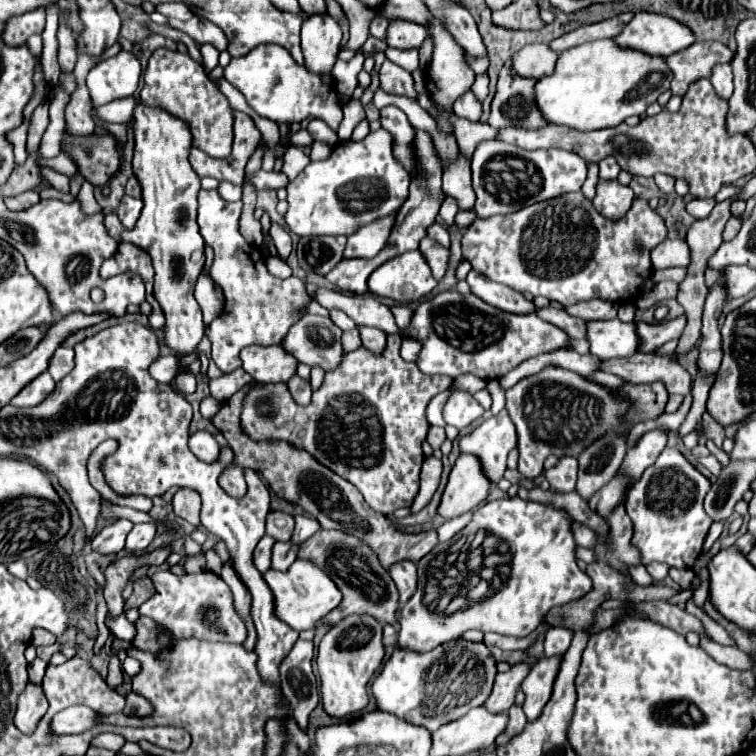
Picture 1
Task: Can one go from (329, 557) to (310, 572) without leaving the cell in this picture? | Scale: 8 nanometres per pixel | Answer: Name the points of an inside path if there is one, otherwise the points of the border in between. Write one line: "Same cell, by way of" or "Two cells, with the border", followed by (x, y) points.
Two cells, with the border (299, 558), (310, 559), (311, 562), (321, 567), (322, 571), (336, 582), (338, 589), (340, 589), (343, 595), (340, 605), (332, 609), (319, 624)

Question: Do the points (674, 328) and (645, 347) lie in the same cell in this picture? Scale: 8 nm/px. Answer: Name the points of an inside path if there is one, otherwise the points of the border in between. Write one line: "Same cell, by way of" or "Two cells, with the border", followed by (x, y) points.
Same cell, by way of (659, 340)

